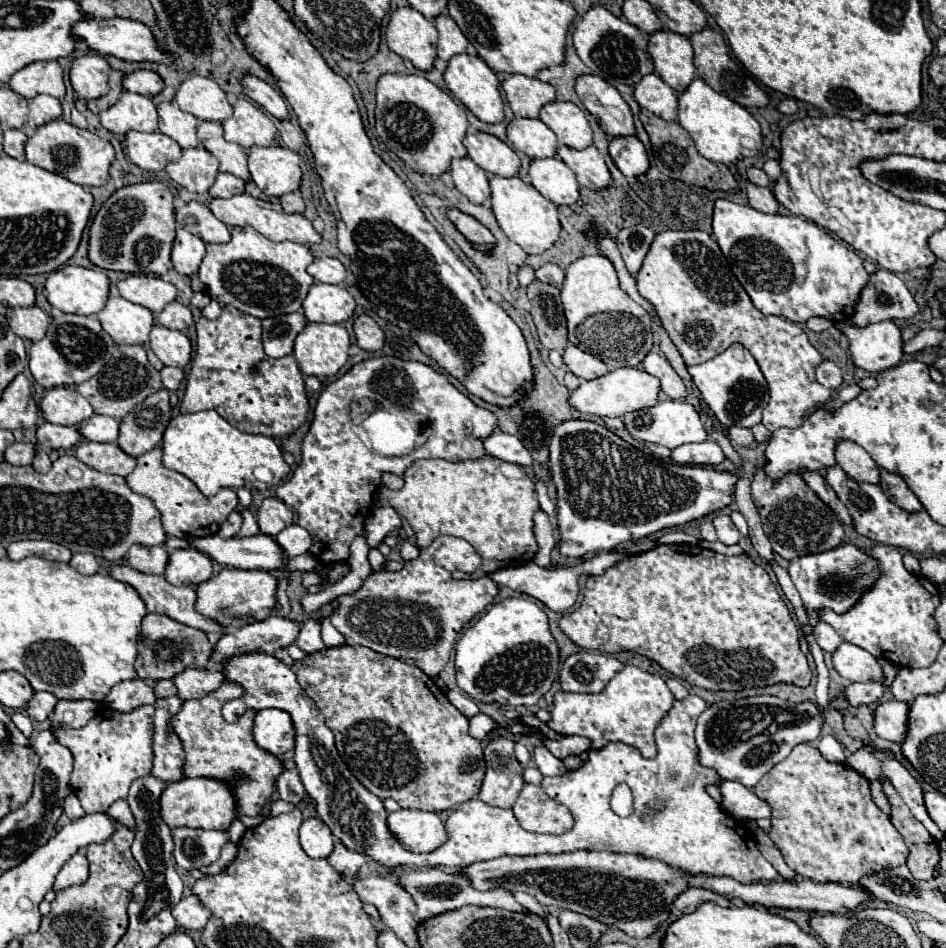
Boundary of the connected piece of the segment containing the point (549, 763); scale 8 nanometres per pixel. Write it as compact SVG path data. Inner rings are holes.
M537 746L535 748L533 760L535 760L535 764L537 764L537 768L541 770L543 776L559 776L559 774L567 772L565 764L559 758L555 758L545 746Z

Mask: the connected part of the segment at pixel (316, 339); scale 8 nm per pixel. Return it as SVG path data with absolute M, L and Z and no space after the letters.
M309 322L295 338L295 358L307 376L333 376L337 374L349 354L349 334L341 324L315 324Z

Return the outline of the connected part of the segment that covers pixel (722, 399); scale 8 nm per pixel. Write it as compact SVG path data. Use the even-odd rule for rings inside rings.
M731 344L725 352L717 354L715 358L691 366L689 374L693 376L693 382L697 384L703 400L711 406L723 426L751 428L761 422L761 412L769 402L769 388L755 358L741 344Z

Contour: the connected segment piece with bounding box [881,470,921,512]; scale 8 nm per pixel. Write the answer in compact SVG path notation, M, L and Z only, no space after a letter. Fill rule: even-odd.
M881 470L881 488L903 510L907 510L907 512L921 510L921 502L915 498L915 494L909 490L909 486L903 482L903 478L899 478L897 474Z

